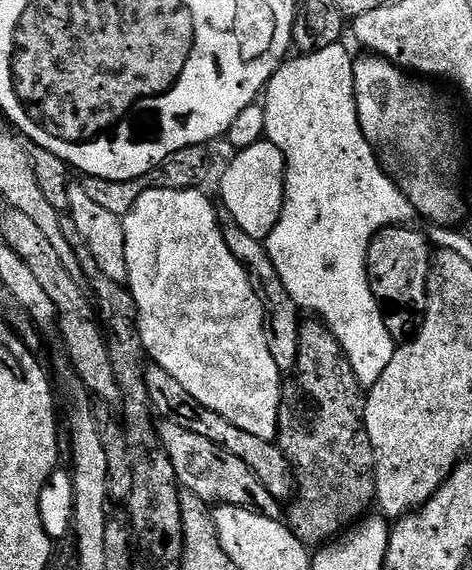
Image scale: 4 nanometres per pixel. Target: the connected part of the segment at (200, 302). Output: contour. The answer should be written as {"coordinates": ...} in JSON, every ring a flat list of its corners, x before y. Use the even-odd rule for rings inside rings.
{"coordinates":[[150,188,123,217,125,230,126,283,139,311,139,333,143,351,161,365,202,408,229,418,257,438,275,440,279,434,279,408,285,402,277,362,269,354,263,329,263,304,255,293,250,272,229,250,220,213,215,213,209,197,199,188,169,190]]}

